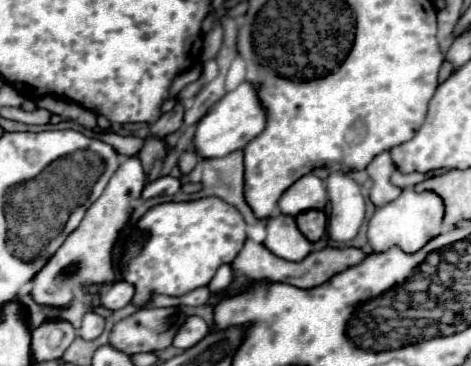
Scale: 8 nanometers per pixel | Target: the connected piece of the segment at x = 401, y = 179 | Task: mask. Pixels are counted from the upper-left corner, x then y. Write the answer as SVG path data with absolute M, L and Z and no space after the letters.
M394 172L392 174L392 178L390 178L390 182L394 184L394 186L398 186L398 188L406 188L406 186L416 186L418 182L422 182L426 176L424 174L420 174L420 172L412 172L412 174L402 174L402 172Z

